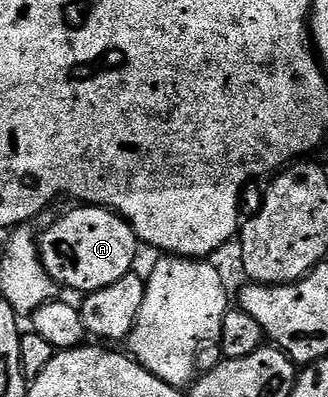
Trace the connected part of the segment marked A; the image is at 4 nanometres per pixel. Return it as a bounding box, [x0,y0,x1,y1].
[38,204,140,295]

